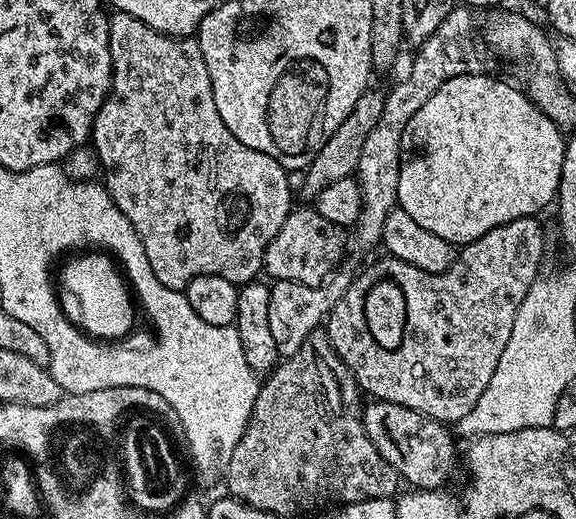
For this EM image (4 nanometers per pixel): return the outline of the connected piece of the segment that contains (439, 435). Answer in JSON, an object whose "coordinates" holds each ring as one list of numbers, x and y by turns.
{"coordinates":[[375,399,369,402,369,405,367,402,362,409,364,430,370,443,374,443,378,455,382,455,382,459,386,459,386,463,390,463,390,467,394,467,394,471,399,473,405,482,409,481,412,484,409,486,416,489,439,489,447,486,448,476,456,465,456,445,448,434,449,426,445,422,434,420,433,417,422,415,410,407,402,407,398,403]]}

